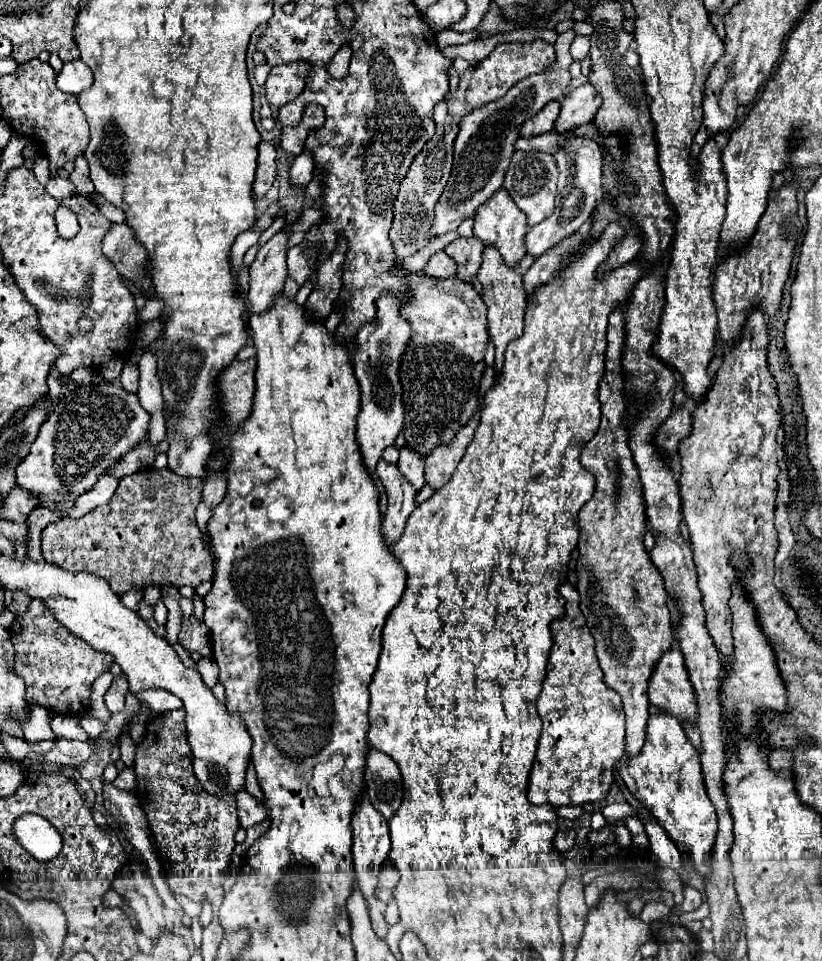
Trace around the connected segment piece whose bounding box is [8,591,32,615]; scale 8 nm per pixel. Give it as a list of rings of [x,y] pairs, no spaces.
[[[16,591],[16,593],[14,593],[14,599],[12,599],[12,603],[10,603],[8,607],[12,607],[16,615],[20,615],[20,613],[26,609],[26,605],[28,605],[30,601],[32,601],[32,597],[30,597],[28,593],[24,593],[24,591]]]

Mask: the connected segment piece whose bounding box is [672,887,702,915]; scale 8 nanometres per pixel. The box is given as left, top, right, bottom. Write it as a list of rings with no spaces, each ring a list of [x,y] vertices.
[[[684,887],[684,901],[682,901],[682,905],[674,905],[672,913],[676,913],[676,915],[690,913],[690,911],[696,911],[700,905],[702,905],[702,895],[692,887]]]

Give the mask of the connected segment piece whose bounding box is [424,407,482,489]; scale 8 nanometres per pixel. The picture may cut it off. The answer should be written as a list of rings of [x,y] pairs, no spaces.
[[[476,409],[476,413],[470,417],[470,421],[456,433],[456,437],[446,443],[446,445],[438,445],[428,457],[426,457],[426,483],[434,489],[440,489],[444,483],[450,481],[456,465],[460,463],[460,459],[466,453],[466,447],[470,445],[474,431],[480,423],[480,409]]]

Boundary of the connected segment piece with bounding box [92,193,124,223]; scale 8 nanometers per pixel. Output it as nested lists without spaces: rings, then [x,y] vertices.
[[[98,193],[92,195],[92,203],[98,207],[98,211],[112,223],[124,223],[124,213],[120,213],[120,209],[116,209],[114,205],[110,205],[108,201],[104,201]]]

